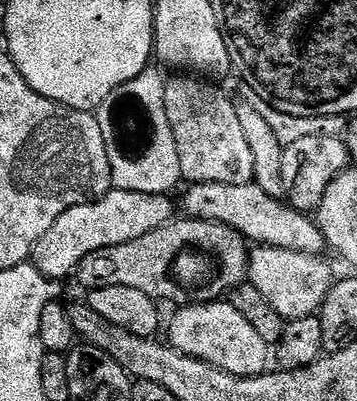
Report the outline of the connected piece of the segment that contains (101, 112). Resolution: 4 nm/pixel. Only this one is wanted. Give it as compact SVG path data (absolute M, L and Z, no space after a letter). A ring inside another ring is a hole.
M156 67L144 68L134 80L107 94L107 98L95 109L95 115L99 122L99 130L103 130L103 142L107 142L107 158L111 162L113 188L163 196L172 193L172 188L176 184L180 185L182 178L179 150L175 146L175 134L171 134L165 109L164 88L167 76L160 72L160 67ZM129 100L149 119L149 124L153 127L143 129L134 140L125 136L124 130L117 125L117 112L113 109L113 104L118 104L121 108L127 107Z

